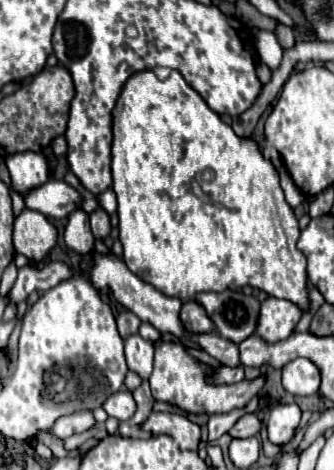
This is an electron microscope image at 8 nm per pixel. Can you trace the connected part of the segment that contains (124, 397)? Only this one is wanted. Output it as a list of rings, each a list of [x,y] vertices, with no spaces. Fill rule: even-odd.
[[[119,390],[119,392],[111,394],[111,396],[105,400],[103,408],[105,408],[105,412],[107,412],[109,416],[113,416],[113,418],[117,418],[117,420],[123,422],[123,420],[129,420],[129,418],[135,414],[137,404],[135,404],[133,394],[131,394],[129,390]]]

